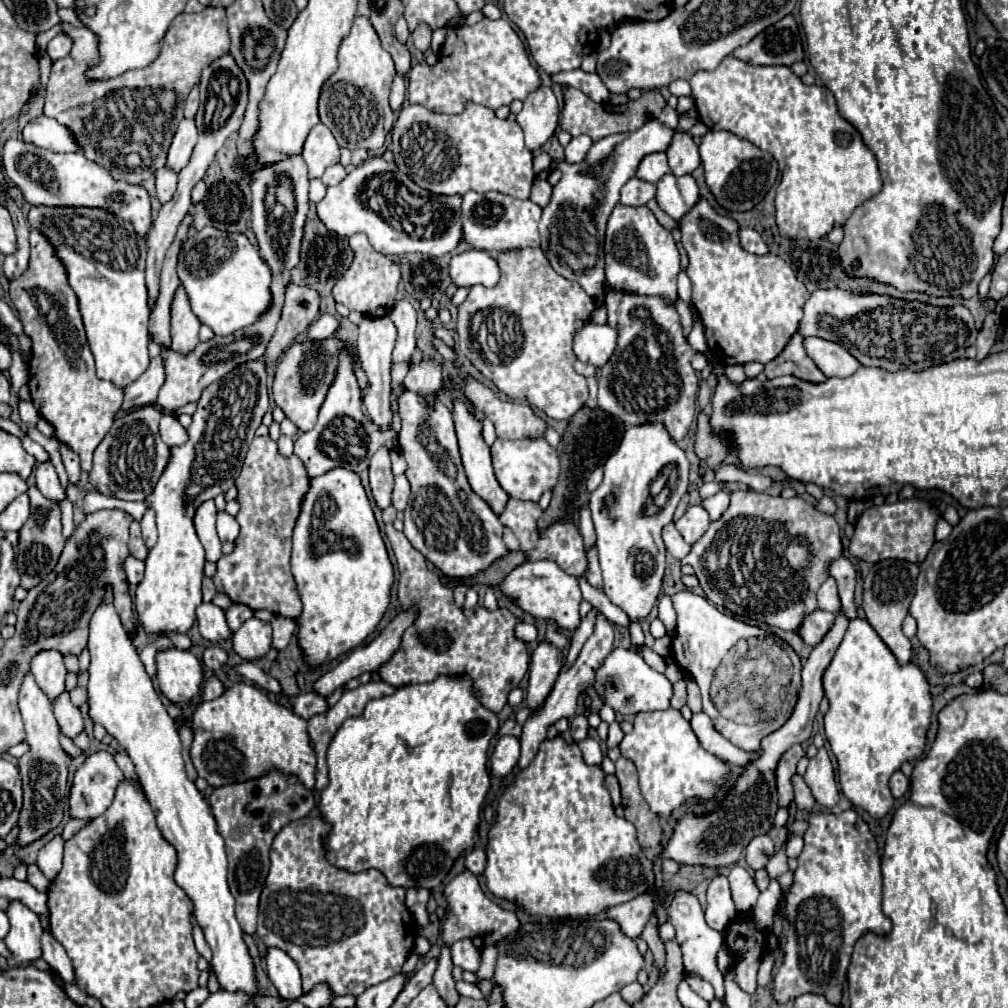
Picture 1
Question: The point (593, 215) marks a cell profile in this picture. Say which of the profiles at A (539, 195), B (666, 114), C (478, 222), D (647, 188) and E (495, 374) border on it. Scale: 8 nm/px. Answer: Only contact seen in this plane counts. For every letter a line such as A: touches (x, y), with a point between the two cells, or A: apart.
A: touches (550, 198)
B: touches (663, 124)
C: touches (538, 227)
D: touches (623, 185)
E: touches (562, 276)

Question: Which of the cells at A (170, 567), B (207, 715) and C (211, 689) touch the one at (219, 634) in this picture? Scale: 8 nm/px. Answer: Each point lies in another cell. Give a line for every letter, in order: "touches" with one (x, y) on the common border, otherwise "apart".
A: touches (195, 612)
B: apart
C: apart

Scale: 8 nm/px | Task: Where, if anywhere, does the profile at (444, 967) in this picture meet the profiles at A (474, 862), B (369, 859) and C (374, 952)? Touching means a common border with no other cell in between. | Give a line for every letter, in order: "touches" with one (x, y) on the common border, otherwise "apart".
A: apart
B: apart
C: apart

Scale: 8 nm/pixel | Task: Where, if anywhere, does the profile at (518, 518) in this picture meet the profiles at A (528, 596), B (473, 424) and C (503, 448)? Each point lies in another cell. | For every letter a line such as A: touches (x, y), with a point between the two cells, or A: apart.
A: touches (557, 564)
B: touches (504, 506)
C: touches (523, 500)

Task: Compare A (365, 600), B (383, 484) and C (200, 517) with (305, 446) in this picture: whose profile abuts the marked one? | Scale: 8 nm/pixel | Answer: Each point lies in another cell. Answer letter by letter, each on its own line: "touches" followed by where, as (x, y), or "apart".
A: touches (334, 468)
B: touches (375, 452)
C: apart

